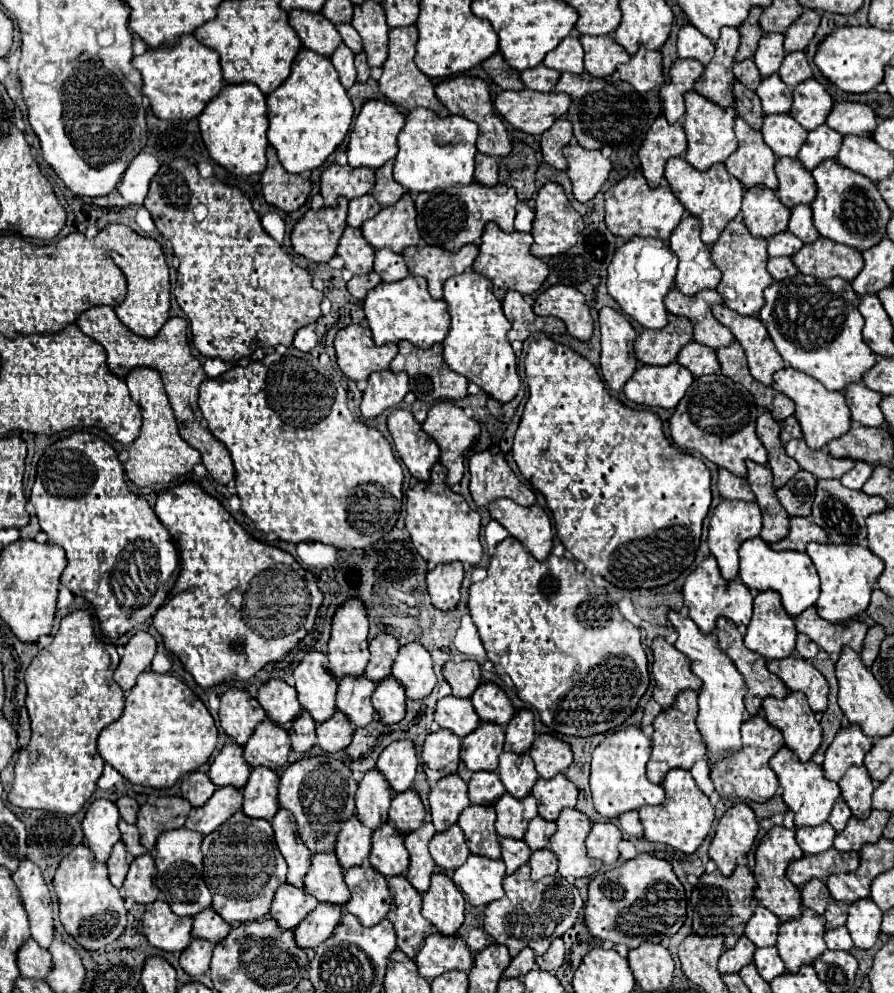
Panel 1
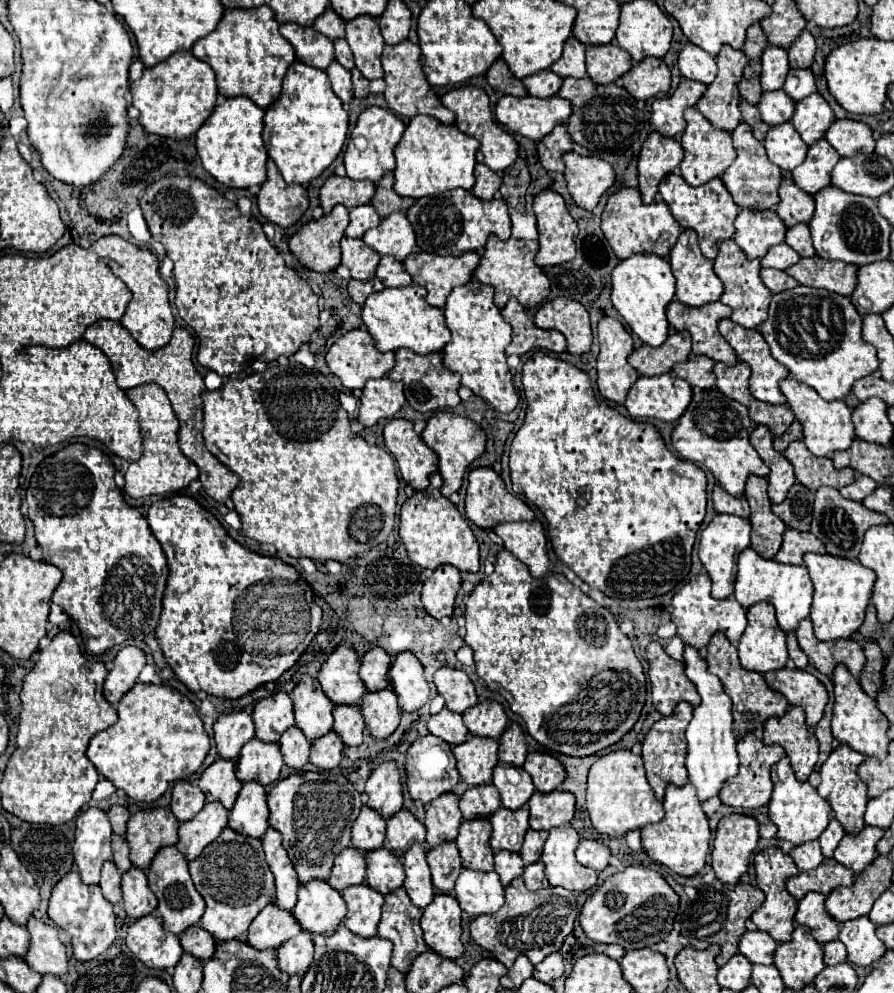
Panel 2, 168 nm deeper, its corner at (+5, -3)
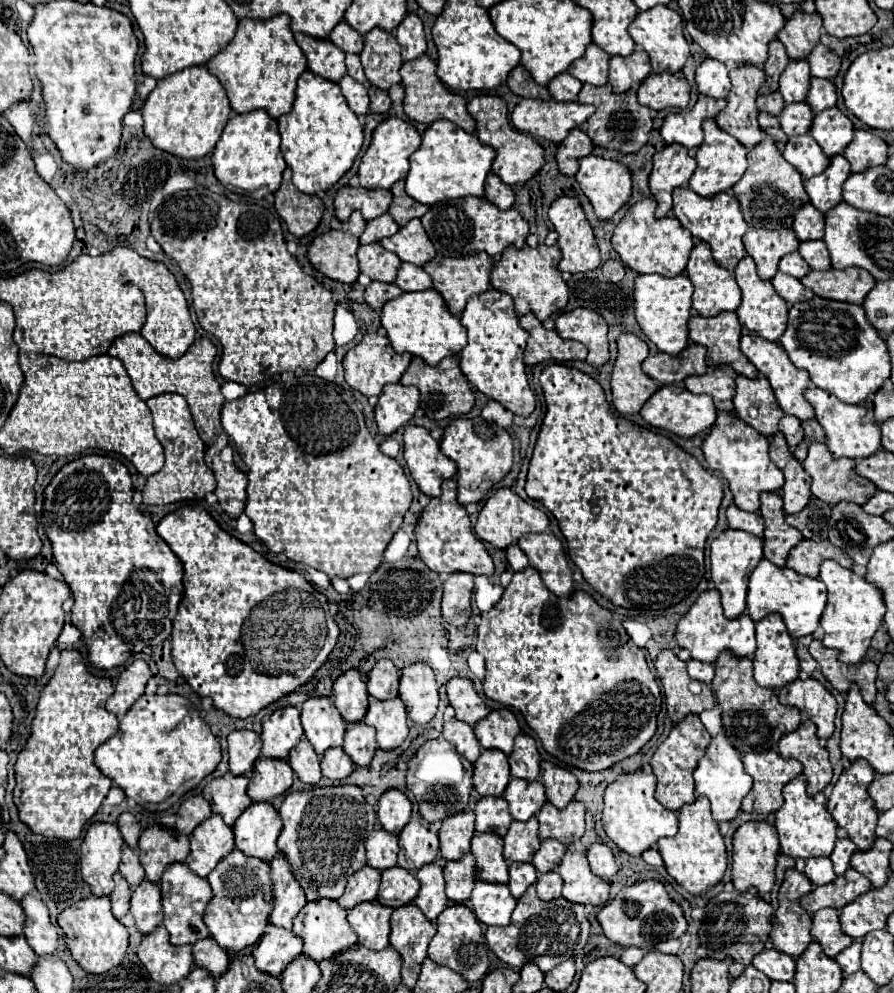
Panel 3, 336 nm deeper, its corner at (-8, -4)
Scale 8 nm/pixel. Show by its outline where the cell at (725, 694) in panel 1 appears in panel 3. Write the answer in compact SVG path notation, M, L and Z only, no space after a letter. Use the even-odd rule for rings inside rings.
M722 728L708 744L706 754L702 756L702 760L698 762L698 768L694 772L694 780L696 780L696 794L706 796L712 804L712 816L716 822L724 822L724 820L732 820L736 816L736 812L740 810L740 802L742 798L750 792L752 788L752 780L744 770L744 764L740 760L740 752L730 744L730 738L726 736L726 730Z

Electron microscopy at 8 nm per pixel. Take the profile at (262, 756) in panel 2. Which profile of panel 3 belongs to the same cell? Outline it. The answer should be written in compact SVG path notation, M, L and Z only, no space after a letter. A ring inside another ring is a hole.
M260 756L250 772L248 796L256 802L272 800L292 786L292 768L286 760Z

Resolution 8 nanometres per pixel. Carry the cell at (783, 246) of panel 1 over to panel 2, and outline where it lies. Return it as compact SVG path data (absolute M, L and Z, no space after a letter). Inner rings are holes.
M781 243L777 247L771 247L767 251L767 255L761 259L761 265L763 267L771 267L771 269L787 269L791 265L795 265L801 257L797 255L797 251L793 251L789 245Z

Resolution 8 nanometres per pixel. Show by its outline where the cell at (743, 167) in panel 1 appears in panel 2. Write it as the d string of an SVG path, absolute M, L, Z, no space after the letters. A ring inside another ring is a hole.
M741 123L733 133L733 145L737 151L735 163L723 173L721 181L725 183L727 191L731 193L733 201L739 205L739 209L749 209L749 211L765 211L765 209L775 209L779 203L779 185L783 179L783 171L773 165L765 153L763 143L759 143L751 127L747 123Z

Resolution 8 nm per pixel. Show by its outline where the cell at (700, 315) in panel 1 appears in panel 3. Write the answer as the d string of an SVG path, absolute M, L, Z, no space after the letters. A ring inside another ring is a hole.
M720 312L718 316L692 316L688 320L690 340L696 344L704 344L708 348L708 356L718 366L732 366L738 374L748 378L756 378L758 370L740 350L740 334L742 326L736 312Z

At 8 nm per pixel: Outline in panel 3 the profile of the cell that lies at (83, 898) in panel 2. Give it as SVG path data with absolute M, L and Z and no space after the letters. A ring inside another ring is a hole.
M90 896L72 904L70 908L60 912L58 924L66 936L66 944L74 960L86 972L104 974L122 962L128 948L128 930L118 918L114 918L108 896Z

